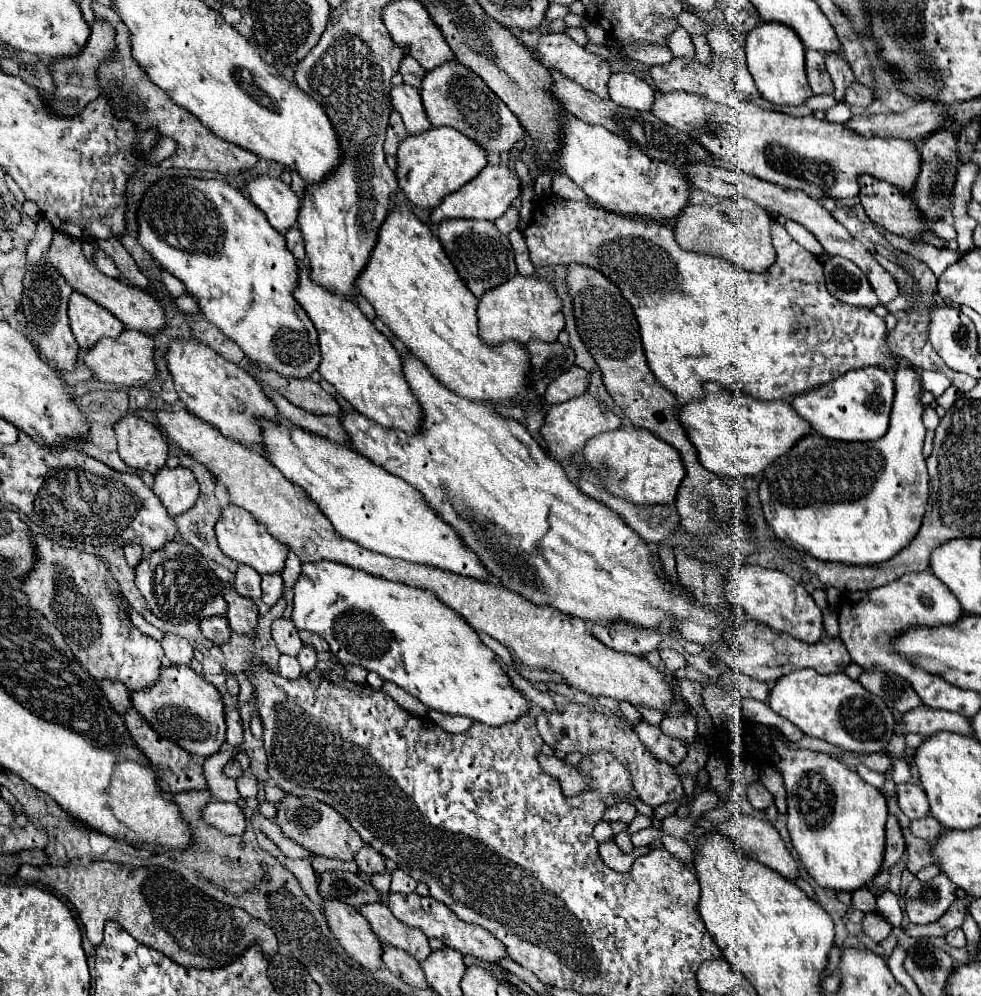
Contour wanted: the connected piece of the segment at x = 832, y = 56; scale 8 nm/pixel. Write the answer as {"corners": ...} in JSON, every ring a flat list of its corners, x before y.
{"corners":[[827,53,825,65,835,83,835,97,837,97,837,101,843,101,845,87,849,87,849,83,855,79,855,75,853,75,847,59,841,53]]}

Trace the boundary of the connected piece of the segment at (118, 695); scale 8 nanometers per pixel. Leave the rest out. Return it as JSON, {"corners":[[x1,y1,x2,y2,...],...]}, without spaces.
{"corners":[[101,679,101,681,95,681,99,685,99,689,103,691,105,699,109,701,109,705,117,711,117,713,123,713,127,709,131,709,131,699,129,699,129,689,125,689,123,683,117,683,117,681,109,681,109,679]]}

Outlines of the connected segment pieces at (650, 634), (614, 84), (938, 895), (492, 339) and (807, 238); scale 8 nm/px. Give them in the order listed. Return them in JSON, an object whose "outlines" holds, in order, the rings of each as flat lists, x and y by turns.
{"outlines":[[[587,623,587,627,593,631,593,635,597,635,597,639,601,639,601,643,605,643,605,647,613,647,615,651,629,651,629,655,637,657,645,657,647,653,655,651,661,641,659,631,639,629,627,623,615,623,609,627]],[[613,73,607,85,611,101,635,111,651,111,655,91,647,81,639,79,635,73]],[[943,873,927,882,914,878,905,894,905,911,909,921,917,925,937,921,955,901,955,891,957,887]],[[515,275,513,279,505,281,503,285,495,287,493,291,487,291,479,299,479,335,485,341,485,345,499,345,499,343,529,343,529,339,553,343,557,341,557,335,565,327,565,319,561,313,561,301,553,287,533,277,521,277]],[[787,221,785,223,785,229,787,229,787,233,791,235,791,239,795,239,801,247,805,247,809,253,813,253,813,255,823,255,823,247,821,247,821,243,805,229,805,227,801,227,799,223,795,223,795,221]]]}

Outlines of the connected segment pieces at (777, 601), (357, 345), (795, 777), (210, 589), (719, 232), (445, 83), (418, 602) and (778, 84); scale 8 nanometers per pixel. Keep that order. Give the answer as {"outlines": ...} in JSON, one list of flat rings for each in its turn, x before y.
{"outlines":[[[737,563,729,569,723,589,729,593,727,597,733,605,743,607,749,617,765,623,777,633,789,633,805,643,815,643,823,633,821,609,815,605,813,597,805,591,805,587,785,573,763,569,759,565]],[[299,269,295,299,305,309,319,333,321,377,329,381,337,393,343,395,361,415,377,421,383,427,403,429,409,435,417,431,421,423,421,409,407,381,403,379,401,357,391,341,375,329,375,325,351,299,341,299,341,295,333,295,333,291,317,287,309,275,309,269]],[[751,725,745,741,763,765,773,765,783,777,791,841,809,875,821,887,835,891,857,891,865,887,883,863,887,823,887,801,883,793,867,785,857,771,839,759,819,751,793,749,785,735,775,737,769,729,767,725]],[[167,543,159,551,147,553,135,569,135,585,147,599,149,611,169,623,201,621,213,615,225,615,227,605,221,597,219,579,213,573,213,561,207,561,191,545]],[[725,199,715,205,687,205,677,217,675,233,683,249,723,257,747,271,767,271,775,261,769,237,769,213,747,199]],[[445,63,429,73,425,73,421,85,421,99,425,113,433,127,453,127,463,135,469,135,487,153,509,153,517,141,525,137,519,119,509,111,509,107,483,83,479,75,463,65]],[[315,561,303,563,303,571,293,587,293,623,299,631,309,631,329,643,329,651,345,665,359,665,377,673,417,697,425,707,441,713,463,715,491,727,515,721,517,715,529,711,529,701,509,683,509,677,495,661,495,653,487,649,477,633,457,615,445,607,433,593,403,583,377,579,365,571,335,563]],[[757,23,745,41,746,66,755,79,759,93,775,105,801,105,809,95,805,75,805,45,799,35,783,23]]]}

